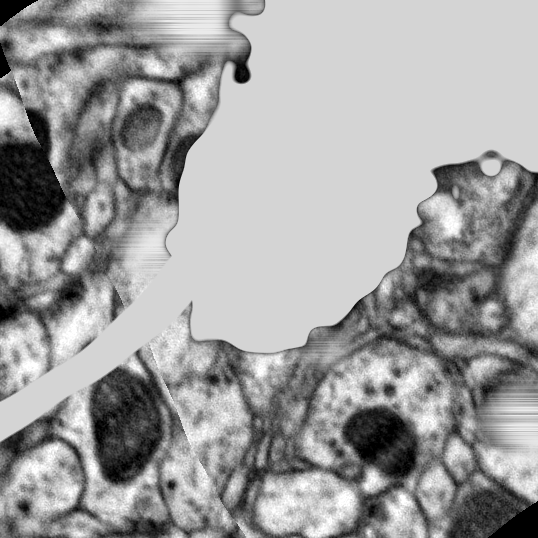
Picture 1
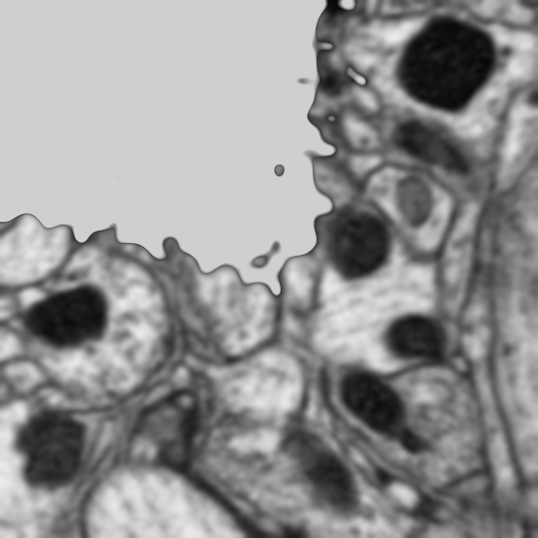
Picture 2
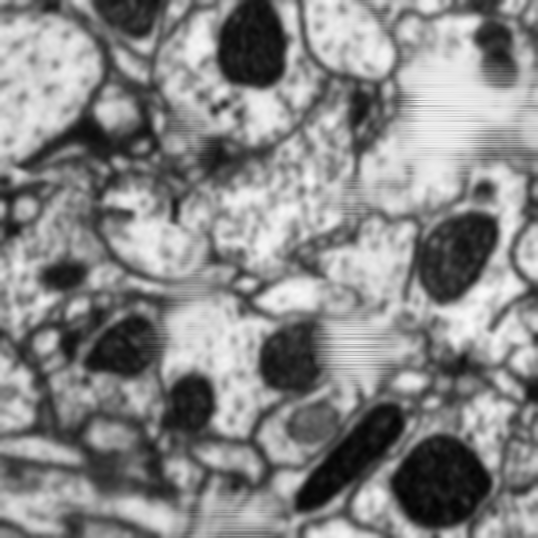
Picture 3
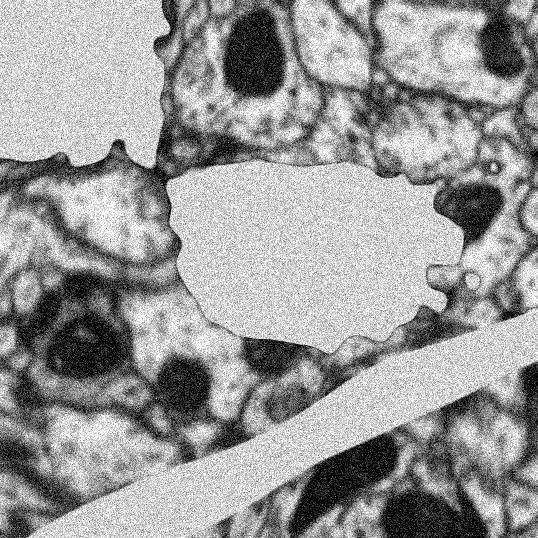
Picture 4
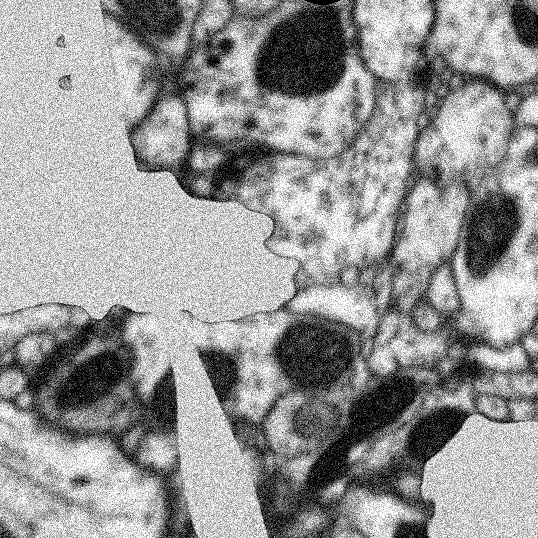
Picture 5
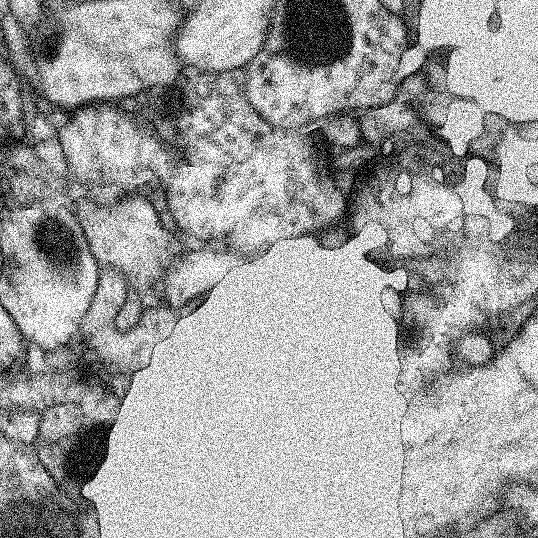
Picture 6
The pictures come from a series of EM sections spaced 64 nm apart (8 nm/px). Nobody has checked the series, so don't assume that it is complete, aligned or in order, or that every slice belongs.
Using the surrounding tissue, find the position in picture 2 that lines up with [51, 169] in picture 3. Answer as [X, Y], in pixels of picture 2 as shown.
[222, 474]

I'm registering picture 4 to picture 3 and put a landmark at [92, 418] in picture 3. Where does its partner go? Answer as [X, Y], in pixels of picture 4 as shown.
[57, 417]

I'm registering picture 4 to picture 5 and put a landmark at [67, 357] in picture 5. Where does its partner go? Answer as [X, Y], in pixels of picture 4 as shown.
[55, 312]

